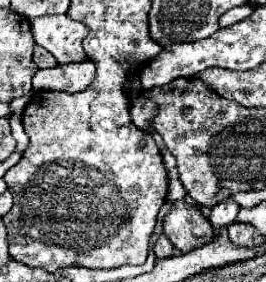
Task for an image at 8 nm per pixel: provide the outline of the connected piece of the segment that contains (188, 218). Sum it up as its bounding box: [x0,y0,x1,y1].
[163,200,215,252]

